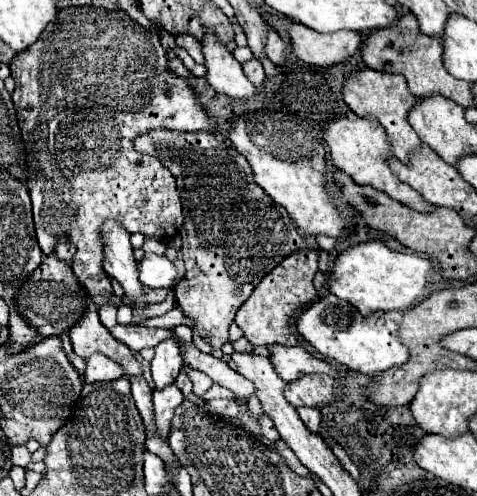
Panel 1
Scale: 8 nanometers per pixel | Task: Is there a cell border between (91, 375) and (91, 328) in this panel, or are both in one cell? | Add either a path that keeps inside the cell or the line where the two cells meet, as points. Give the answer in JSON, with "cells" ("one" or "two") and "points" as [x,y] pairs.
{"cells":"two","points":[[84,359],[95,354],[105,355],[120,365],[124,370],[125,376]]}

